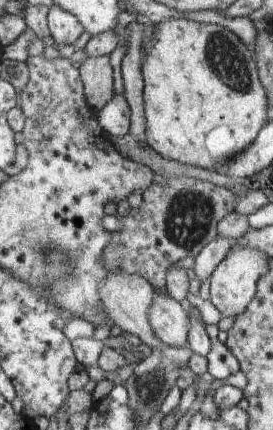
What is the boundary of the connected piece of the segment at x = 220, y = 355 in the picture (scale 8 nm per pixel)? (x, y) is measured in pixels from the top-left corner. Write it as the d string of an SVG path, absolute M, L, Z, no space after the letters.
M205 325L205 330L209 332L211 338L211 352L205 356L209 359L209 373L217 380L227 380L229 376L242 372L240 362L236 356L227 348L226 343L221 344L217 340L218 329L216 325Z

